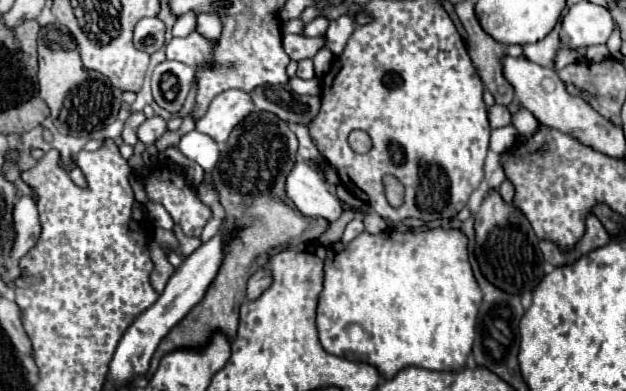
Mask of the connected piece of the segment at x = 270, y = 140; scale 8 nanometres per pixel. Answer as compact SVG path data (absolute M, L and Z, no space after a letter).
M254 112L238 124L230 138L220 148L218 164L212 172L214 188L218 190L220 204L226 212L224 230L234 230L234 238L224 244L224 258L218 270L218 276L210 284L202 302L178 324L174 326L168 336L160 342L152 368L158 360L178 348L192 348L200 350L206 346L210 334L214 330L222 330L234 338L238 326L238 310L246 300L246 282L248 278L262 268L262 264L276 254L280 248L290 244L302 244L308 240L320 238L326 230L328 222L324 218L304 216L294 208L284 190L286 190L286 174L294 168L298 154L298 140L294 132L282 122L276 114Z

